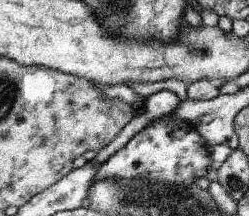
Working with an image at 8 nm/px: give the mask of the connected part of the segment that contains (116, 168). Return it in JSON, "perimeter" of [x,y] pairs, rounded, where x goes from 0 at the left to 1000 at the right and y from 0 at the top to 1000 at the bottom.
{"perimeter":[[[675,537],[594,569],[534,625],[514,657],[406,755],[373,833],[534,833],[566,824],[590,843],[647,843],[647,852],[715,852],[759,861],[779,833],[823,819],[847,773],[847,731],[827,690],[847,667],[823,667],[815,639],[783,611],[783,593],[743,588],[735,565],[695,556]]]}

